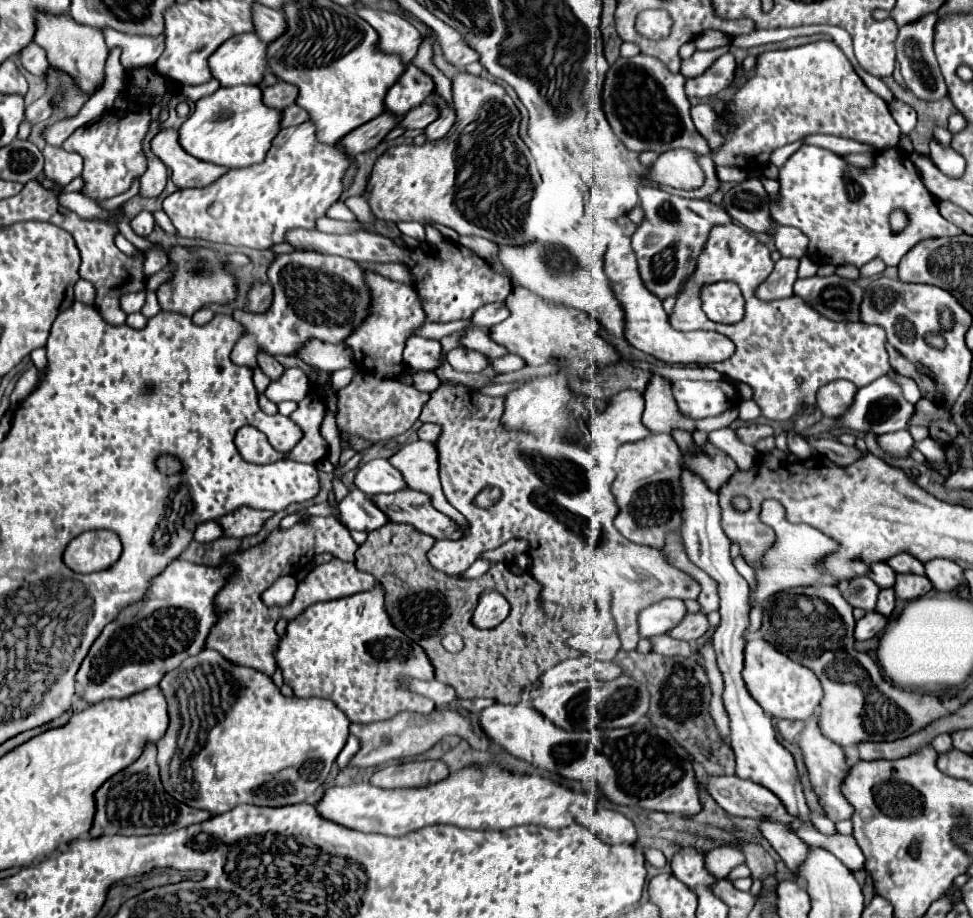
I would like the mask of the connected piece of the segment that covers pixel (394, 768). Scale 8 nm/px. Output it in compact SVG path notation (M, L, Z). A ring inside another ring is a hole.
M421 760L391 764L371 776L371 784L379 788L419 788L435 784L449 776L449 766L443 760Z

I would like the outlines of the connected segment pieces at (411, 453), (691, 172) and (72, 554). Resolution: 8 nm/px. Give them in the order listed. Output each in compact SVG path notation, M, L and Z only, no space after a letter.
M411 442L401 446L391 458L389 462L403 474L405 482L409 484L409 488L431 494L433 506L443 512L445 516L449 516L459 530L463 532L463 536L469 536L469 522L467 518L463 518L463 514L459 510L455 510L439 484L439 462L437 462L437 450L431 442Z
M669 150L661 154L649 170L649 178L663 186L693 190L703 184L703 170L697 164L697 152L693 150Z
M91 530L73 538L65 550L65 564L73 572L99 572L121 556L121 540L109 530Z

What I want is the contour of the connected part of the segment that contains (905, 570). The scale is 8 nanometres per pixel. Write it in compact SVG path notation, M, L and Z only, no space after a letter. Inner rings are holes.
M897 554L887 560L887 564L897 572L897 574L919 574L923 576L923 562L919 562L911 554Z

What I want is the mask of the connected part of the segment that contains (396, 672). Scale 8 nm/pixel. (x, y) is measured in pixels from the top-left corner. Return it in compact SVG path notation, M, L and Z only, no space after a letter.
M375 586L369 592L359 592L355 596L347 596L341 600L331 602L317 602L311 608L307 608L299 618L293 618L287 626L285 636L279 640L279 650L275 650L275 662L281 668L283 682L289 684L299 698L319 696L325 700L331 700L351 722L359 724L371 724L381 722L387 718L393 718L395 714L403 710L411 710L417 714L431 714L435 704L429 698L413 696L411 692L405 692L397 686L399 676L413 676L421 680L433 678L433 666L425 652L403 632L399 632L383 606L383 588Z

